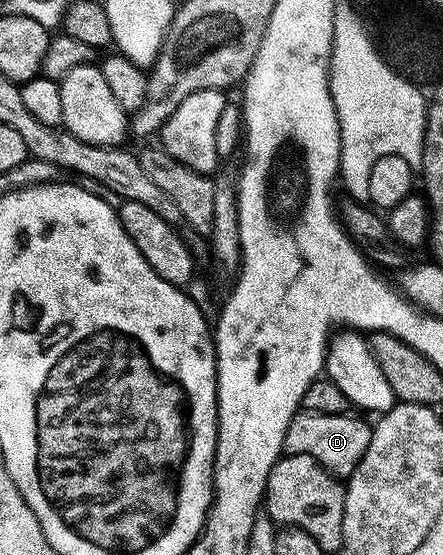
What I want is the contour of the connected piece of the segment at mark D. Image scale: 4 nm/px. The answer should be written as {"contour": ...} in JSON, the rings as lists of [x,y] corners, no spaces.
{"contour":[[[307,411],[301,412],[290,423],[284,440],[284,453],[289,457],[306,455],[313,457],[324,469],[327,469],[337,479],[347,479],[358,471],[366,451],[370,451],[370,439],[373,426],[367,425],[364,420],[356,415],[343,417],[331,417],[330,415],[318,415]]]}

